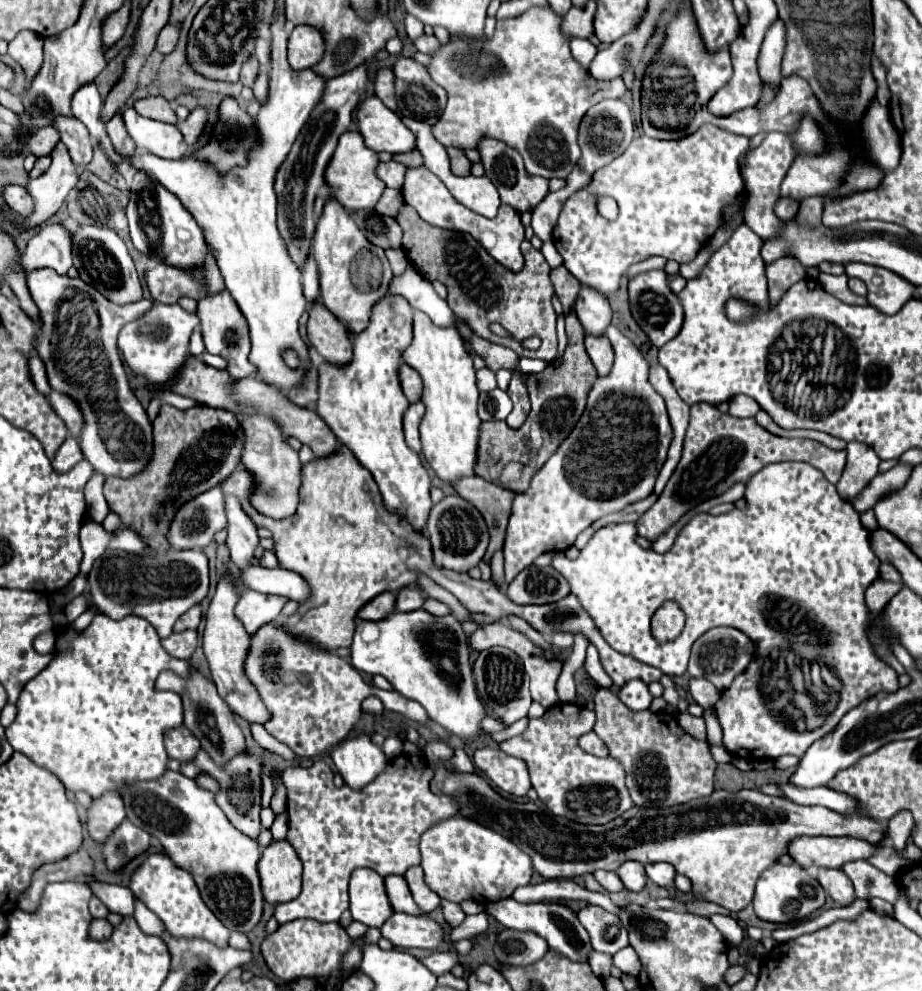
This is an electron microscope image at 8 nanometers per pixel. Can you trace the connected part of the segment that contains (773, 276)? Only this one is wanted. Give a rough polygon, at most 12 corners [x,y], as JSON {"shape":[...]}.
{"shape":[[793,256],[767,264],[770,307],[803,278],[803,264]]}

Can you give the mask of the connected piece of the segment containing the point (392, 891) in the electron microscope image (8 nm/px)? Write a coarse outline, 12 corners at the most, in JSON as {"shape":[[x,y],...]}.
{"shape":[[387,876],[385,888],[395,912],[417,912],[403,876]]}

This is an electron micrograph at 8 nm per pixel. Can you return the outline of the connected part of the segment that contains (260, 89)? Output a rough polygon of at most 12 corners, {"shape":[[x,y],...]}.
{"shape":[[259,74],[253,94],[259,102],[267,100],[269,76]]}

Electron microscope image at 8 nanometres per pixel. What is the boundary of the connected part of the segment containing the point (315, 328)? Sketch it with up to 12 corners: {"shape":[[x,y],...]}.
{"shape":[[321,300],[309,308],[307,334],[319,356],[349,362],[345,324]]}

